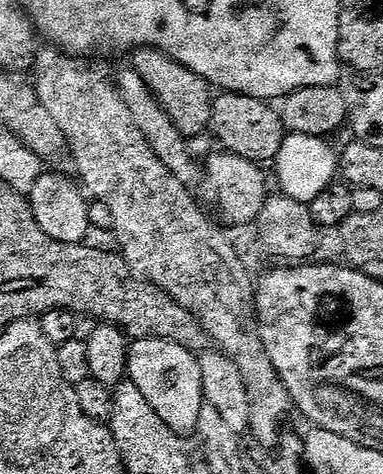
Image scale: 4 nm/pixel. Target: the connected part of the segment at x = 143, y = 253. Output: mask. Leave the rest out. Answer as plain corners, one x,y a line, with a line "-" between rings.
45,46
36,54
31,86
37,92
43,109
47,109
51,117
55,117
55,125
59,125
68,150
73,150
73,163
81,174
80,182
84,190
94,200
102,201
111,209
114,222
111,231
113,235
117,234
116,246
119,253
125,258
130,271
140,275
142,279
148,279
160,291
167,292
205,326
210,340
222,355
237,366
243,377
243,385
247,385
247,397
251,405
248,434
253,435
252,442
261,444
266,449
276,448
278,438
286,426
285,418
291,412
291,400
275,365
271,365
271,357
267,357
267,349
257,332
254,276
249,276
240,253
225,236
226,228
216,227
193,200
194,192
184,187
169,172
167,165
163,165
163,161
155,157
151,145
147,145
143,133
139,133
135,121
131,121
131,112
127,105
123,105
123,97
117,92
116,86
110,80
108,83
103,76
96,75
91,68
84,67
80,58
67,55
56,46

